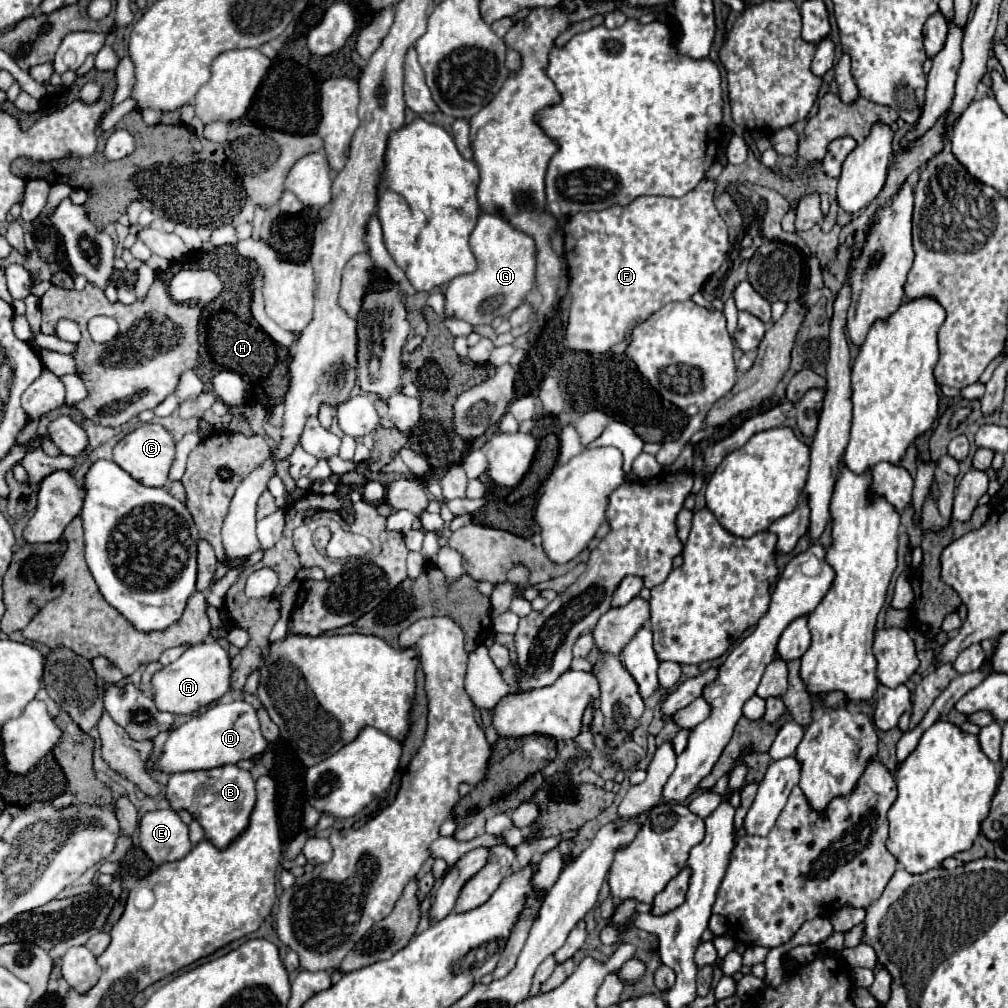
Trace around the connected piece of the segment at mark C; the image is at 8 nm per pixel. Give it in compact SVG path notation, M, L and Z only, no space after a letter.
M152 422L140 426L134 432L130 432L128 436L124 436L114 448L114 462L120 468L124 468L126 472L130 472L130 476L134 476L134 480L138 480L140 484L146 484L146 486L166 486L174 456L176 456L176 442L172 438L172 434L164 426L152 424Z

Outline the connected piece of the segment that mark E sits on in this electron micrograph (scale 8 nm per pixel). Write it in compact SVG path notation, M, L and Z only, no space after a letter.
M152 810L144 814L140 820L140 846L156 865L180 860L192 850L188 826L174 810Z

